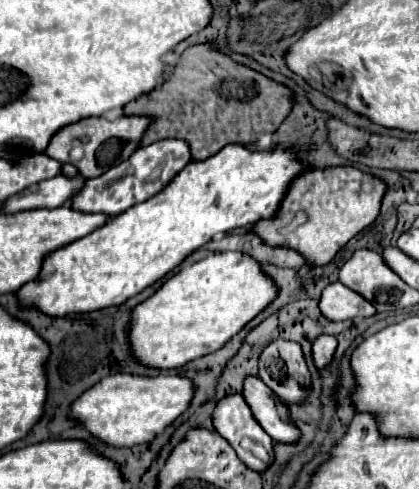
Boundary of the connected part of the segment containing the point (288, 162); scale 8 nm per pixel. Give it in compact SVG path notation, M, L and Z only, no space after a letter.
M232 143L204 161L192 161L176 179L172 179L168 187L164 187L164 191L160 191L160 195L154 195L136 207L110 217L90 235L48 253L36 281L30 281L16 291L18 305L22 309L34 307L48 317L64 317L68 313L88 313L124 303L126 299L134 297L164 277L170 269L180 265L184 257L194 253L200 245L208 243L216 233L228 233L236 227L272 219L292 179L306 169L304 163L296 157L302 157L296 147L288 151L248 151L244 145Z

